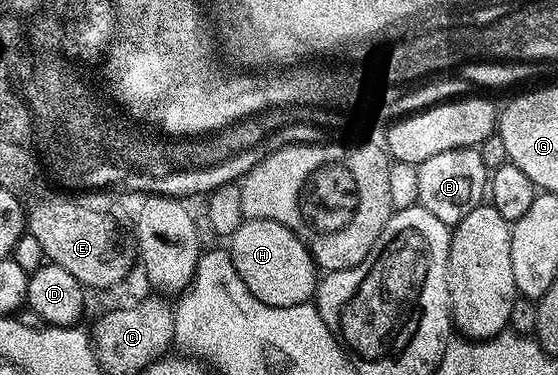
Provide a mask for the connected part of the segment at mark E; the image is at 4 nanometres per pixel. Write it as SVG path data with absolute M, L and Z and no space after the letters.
M80 190L75 194L62 194L66 196L46 196L43 200L36 201L31 208L29 206L25 213L28 235L36 238L36 242L40 242L46 260L56 266L64 266L64 270L68 270L72 278L76 278L83 287L92 290L114 287L123 280L128 270L122 256L122 248L118 245L118 236L114 233L120 222L114 215L108 213L116 208L116 202L110 194L102 190Z

